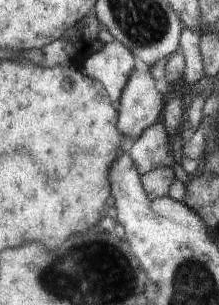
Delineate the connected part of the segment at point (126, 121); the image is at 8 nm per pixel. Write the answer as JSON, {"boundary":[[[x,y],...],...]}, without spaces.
{"boundary":[[[140,66],[131,74],[128,84],[124,87],[122,96],[120,97],[120,109],[117,113],[117,121],[115,127],[124,138],[136,140],[147,128],[156,124],[158,119],[162,117],[164,110],[163,95],[156,89],[155,80],[151,73]]]}

